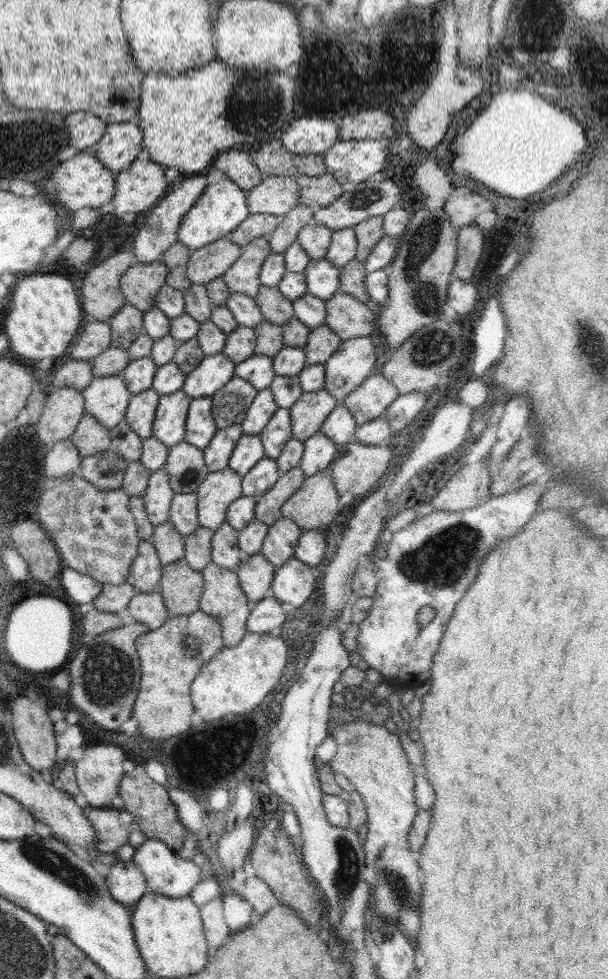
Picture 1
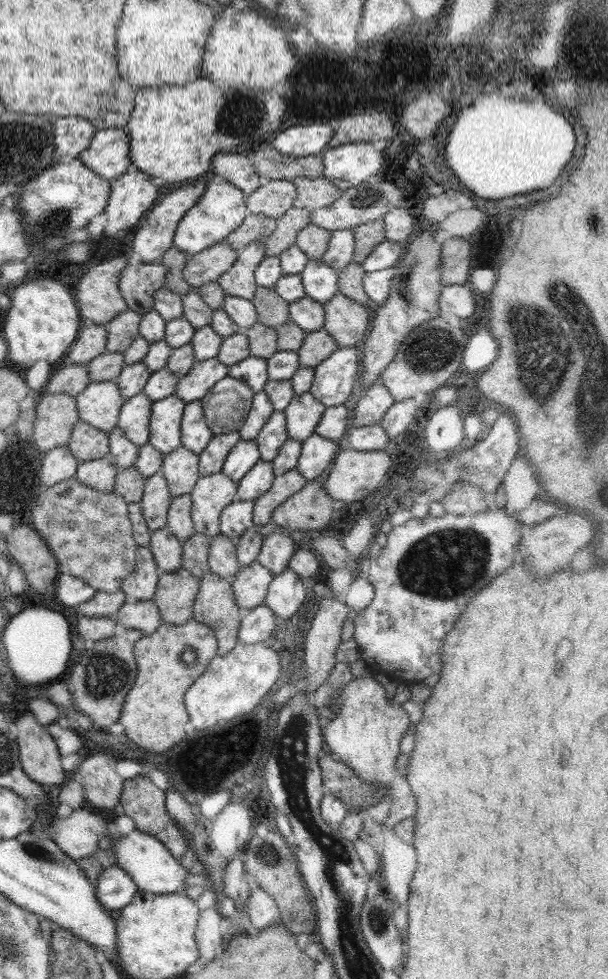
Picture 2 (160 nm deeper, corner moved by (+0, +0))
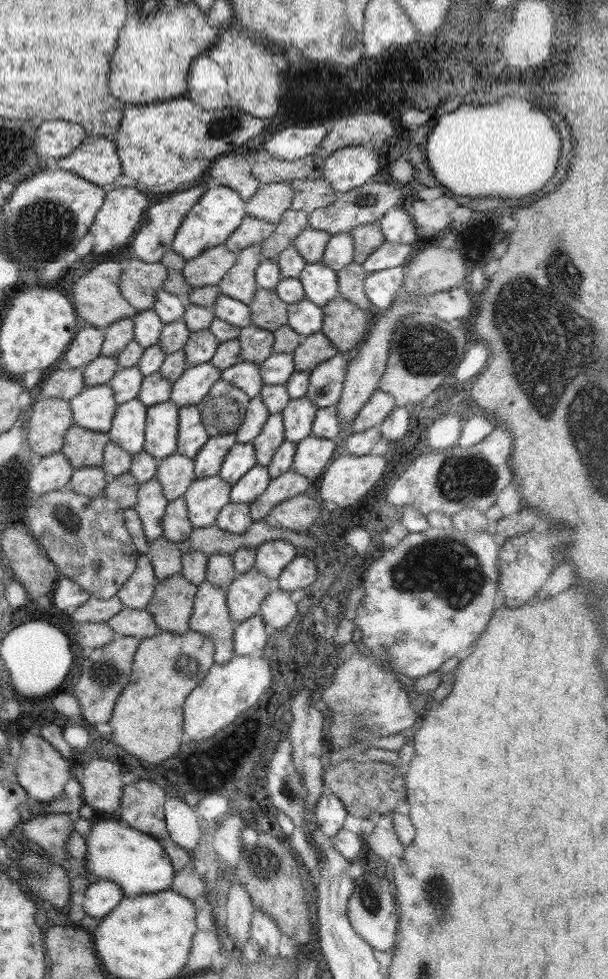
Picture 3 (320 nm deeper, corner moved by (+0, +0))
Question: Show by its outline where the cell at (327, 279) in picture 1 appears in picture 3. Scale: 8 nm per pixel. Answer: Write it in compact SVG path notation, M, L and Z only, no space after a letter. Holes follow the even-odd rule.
M306 263L297 278L303 286L305 298L323 307L339 297L337 271L320 263Z

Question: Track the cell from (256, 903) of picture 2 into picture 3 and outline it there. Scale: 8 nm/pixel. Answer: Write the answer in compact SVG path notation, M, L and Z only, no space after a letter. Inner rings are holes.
M255 907L254 918L251 922L251 938L260 944L263 953L270 957L279 956L280 954L280 938L286 938L286 934L279 931L278 925L271 919L269 914L262 912Z

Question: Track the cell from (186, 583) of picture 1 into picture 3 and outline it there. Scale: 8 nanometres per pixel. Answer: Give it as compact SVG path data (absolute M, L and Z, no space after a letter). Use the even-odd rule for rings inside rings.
M181 573L162 579L155 586L154 596L145 606L145 609L153 616L155 623L161 631L176 634L184 634L189 629L189 620L192 614L197 586L188 582Z

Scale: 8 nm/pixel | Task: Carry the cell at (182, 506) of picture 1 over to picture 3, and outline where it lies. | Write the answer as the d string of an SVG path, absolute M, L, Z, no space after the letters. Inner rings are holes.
M181 497L169 501L165 511L166 514L162 519L163 536L174 543L186 540L194 528L189 521L184 498Z

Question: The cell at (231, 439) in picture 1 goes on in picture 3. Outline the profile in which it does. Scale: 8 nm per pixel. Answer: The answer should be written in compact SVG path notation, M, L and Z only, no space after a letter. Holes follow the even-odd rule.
M235 433L209 437L193 458L195 478L216 476L222 468L224 457L235 443Z

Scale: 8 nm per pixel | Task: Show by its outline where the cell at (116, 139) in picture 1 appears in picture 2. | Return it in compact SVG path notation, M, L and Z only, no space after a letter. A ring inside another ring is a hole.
M104 129L94 133L90 146L77 158L98 176L111 182L127 172L126 168L131 165L129 152L127 129Z

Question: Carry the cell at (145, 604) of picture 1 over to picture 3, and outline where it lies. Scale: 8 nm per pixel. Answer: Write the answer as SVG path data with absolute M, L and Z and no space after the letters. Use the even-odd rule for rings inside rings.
M123 608L108 621L110 628L120 636L148 638L160 632L153 616L144 608Z

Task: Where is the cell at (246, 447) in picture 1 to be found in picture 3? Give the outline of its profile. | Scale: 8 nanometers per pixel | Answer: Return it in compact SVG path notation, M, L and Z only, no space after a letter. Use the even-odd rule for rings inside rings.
M234 443L224 457L222 468L217 474L231 485L236 484L255 464L255 448L253 443Z

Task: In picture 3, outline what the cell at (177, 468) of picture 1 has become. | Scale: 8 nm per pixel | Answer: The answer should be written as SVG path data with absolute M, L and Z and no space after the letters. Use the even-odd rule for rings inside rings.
M177 452L160 460L154 478L160 483L166 500L181 498L195 479L193 459Z

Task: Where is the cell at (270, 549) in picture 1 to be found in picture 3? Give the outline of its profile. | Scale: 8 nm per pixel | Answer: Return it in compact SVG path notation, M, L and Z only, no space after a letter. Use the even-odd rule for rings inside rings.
M270 539L256 547L255 567L262 574L277 579L294 557L296 549L293 544L282 539Z

